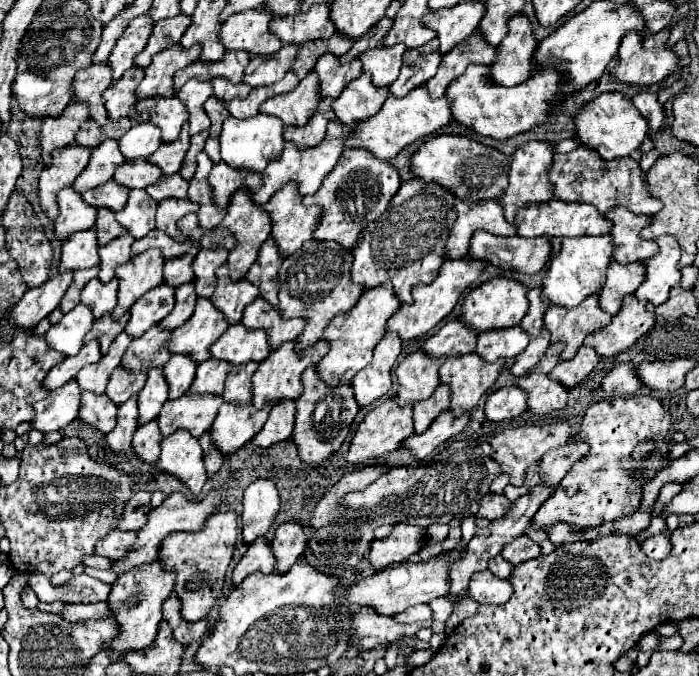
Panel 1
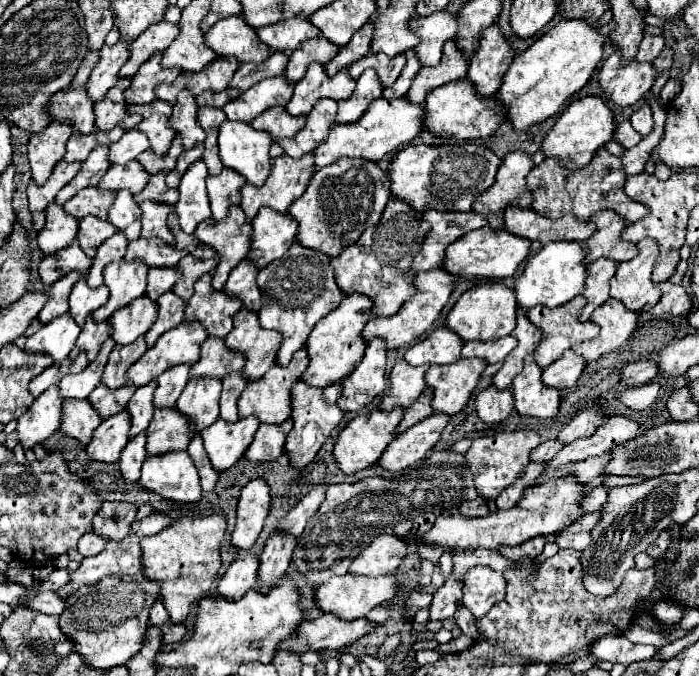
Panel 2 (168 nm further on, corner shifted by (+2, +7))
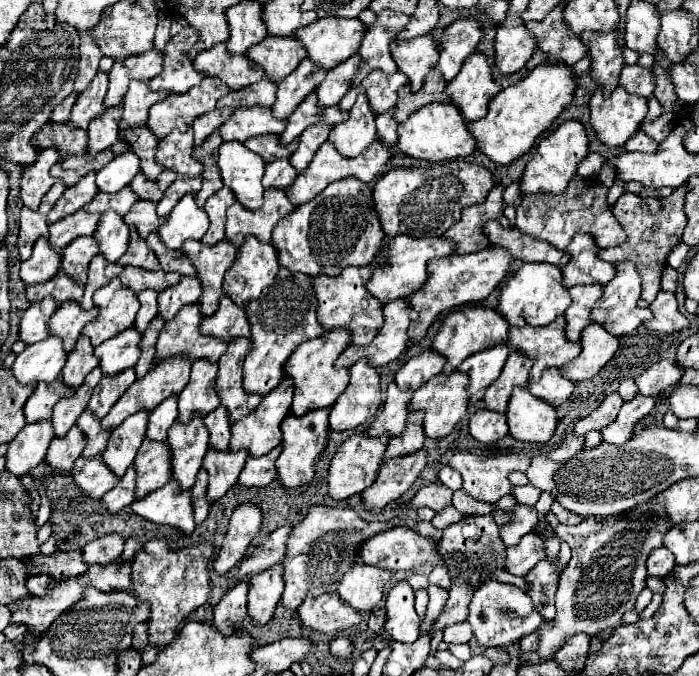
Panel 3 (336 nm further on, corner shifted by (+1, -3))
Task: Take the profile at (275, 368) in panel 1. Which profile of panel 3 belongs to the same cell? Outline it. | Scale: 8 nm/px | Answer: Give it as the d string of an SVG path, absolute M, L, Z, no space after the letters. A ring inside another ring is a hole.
M284 379L274 391L270 391L266 397L262 397L262 403L258 405L258 409L254 411L254 415L248 415L246 419L240 419L238 423L232 425L230 433L230 445L228 451L240 451L240 449L248 449L250 457L260 457L270 453L274 447L278 447L282 443L282 431L280 431L280 423L284 421L284 417L290 411L290 403L292 403L292 393L294 393L294 383L290 379Z

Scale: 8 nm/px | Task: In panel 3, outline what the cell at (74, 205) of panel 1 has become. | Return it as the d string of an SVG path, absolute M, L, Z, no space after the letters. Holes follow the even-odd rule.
M38 239L32 249L32 257L22 261L20 265L20 279L24 285L36 285L46 283L58 273L60 265L60 253L54 251L48 243L48 239Z

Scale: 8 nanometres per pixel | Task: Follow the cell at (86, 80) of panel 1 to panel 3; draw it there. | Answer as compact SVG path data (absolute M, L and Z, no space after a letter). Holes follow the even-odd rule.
M48 123L44 125L38 133L32 137L32 145L36 149L46 149L46 147L56 147L60 157L68 155L84 155L86 153L86 131L82 129L72 129L70 125L54 125Z

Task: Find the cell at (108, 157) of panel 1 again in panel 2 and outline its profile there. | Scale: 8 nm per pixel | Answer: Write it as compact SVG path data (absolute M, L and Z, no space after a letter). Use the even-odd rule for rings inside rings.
M97 147L93 149L93 153L89 153L89 157L81 163L79 173L75 175L75 179L71 183L67 183L55 197L55 201L59 205L63 205L67 199L71 199L79 189L83 187L91 187L97 185L101 181L101 177L105 175L105 171L109 169L111 161L109 161L109 147Z

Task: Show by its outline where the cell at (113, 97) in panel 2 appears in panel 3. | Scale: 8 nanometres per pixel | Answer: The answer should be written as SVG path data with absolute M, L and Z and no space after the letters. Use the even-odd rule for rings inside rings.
M122 107L106 109L98 119L94 119L88 127L88 153L96 155L104 149L110 149L114 155L120 155L128 149L126 143L120 141L118 119L122 117Z

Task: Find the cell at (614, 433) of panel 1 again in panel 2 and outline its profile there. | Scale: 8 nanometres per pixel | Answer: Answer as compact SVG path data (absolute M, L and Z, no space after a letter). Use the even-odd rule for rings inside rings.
M569 475L565 479L547 481L545 485L529 487L523 495L523 499L509 511L497 511L489 513L479 519L469 519L459 513L451 517L437 517L431 531L423 535L425 541L443 545L445 549L497 549L499 545L519 545L531 537L537 535L549 535L559 533L567 529L573 521L583 517L583 489L587 483L579 483L577 477Z

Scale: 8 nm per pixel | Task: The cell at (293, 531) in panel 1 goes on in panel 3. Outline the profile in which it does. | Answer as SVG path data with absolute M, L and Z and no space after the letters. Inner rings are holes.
M272 565L270 569L254 575L250 579L248 591L248 617L254 625L266 625L276 611L280 595L284 591L284 567Z

